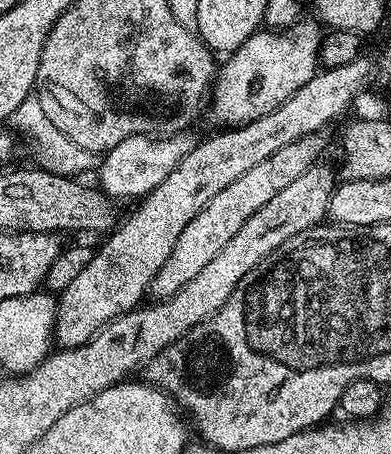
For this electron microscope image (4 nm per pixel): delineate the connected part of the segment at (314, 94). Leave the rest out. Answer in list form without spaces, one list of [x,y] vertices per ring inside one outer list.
[[[367,56],[356,58],[350,64],[321,69],[309,82],[302,84],[290,100],[274,108],[274,112],[266,112],[266,116],[244,126],[221,129],[221,134],[205,142],[197,141],[196,147],[182,156],[178,168],[174,168],[158,188],[144,195],[137,205],[141,206],[105,237],[109,238],[101,244],[100,250],[98,246],[90,264],[86,264],[86,268],[74,276],[70,288],[59,295],[55,341],[64,348],[86,344],[113,318],[141,305],[186,224],[202,212],[218,192],[262,160],[274,156],[278,148],[286,148],[286,144],[294,144],[294,140],[302,140],[302,136],[313,134],[327,127],[327,122],[342,117],[363,92],[371,74],[372,62]]]

